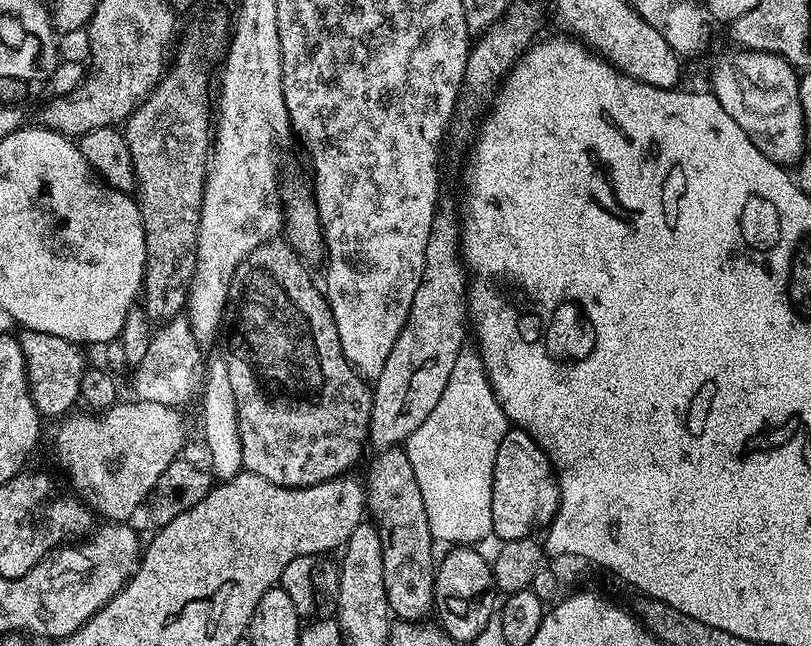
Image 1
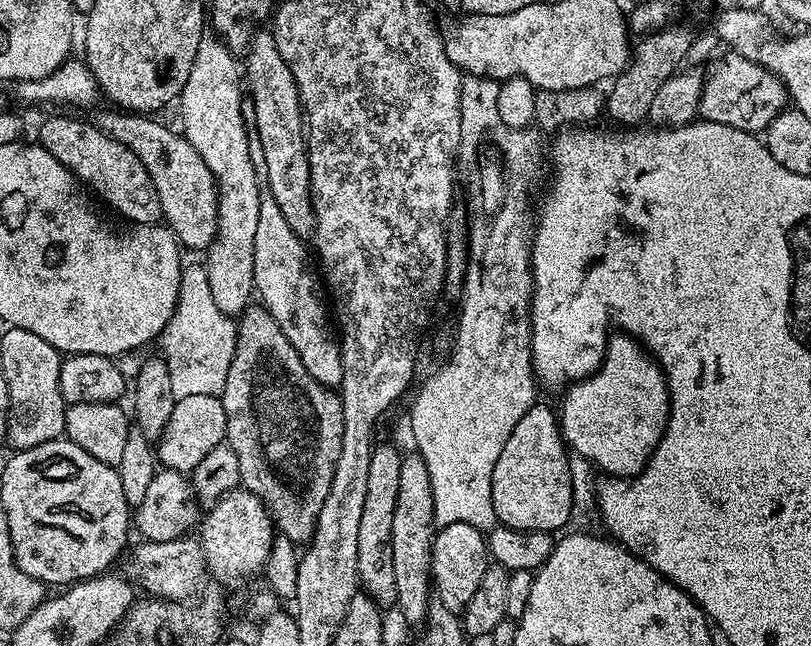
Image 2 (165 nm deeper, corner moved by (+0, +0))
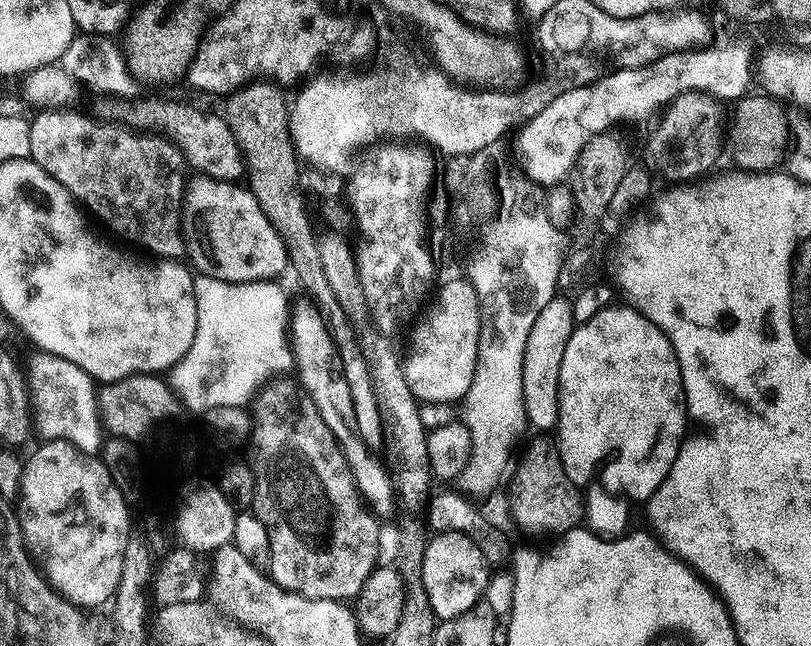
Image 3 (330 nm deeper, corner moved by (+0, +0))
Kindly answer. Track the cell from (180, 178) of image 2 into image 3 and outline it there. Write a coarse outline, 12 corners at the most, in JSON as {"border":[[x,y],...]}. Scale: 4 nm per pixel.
{"border":[[198,174],[182,220],[201,273],[275,281],[288,246],[251,187]]}

